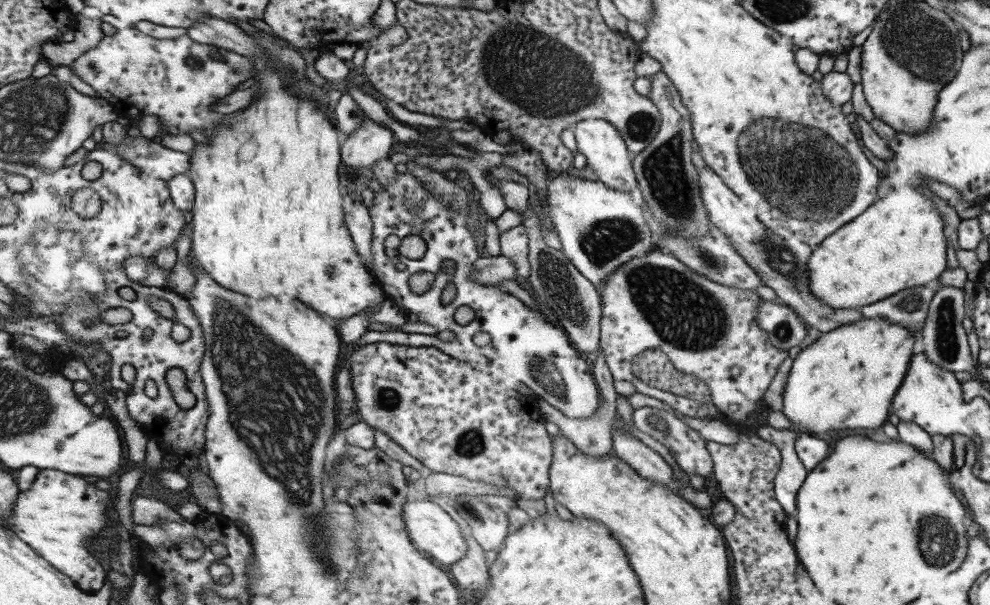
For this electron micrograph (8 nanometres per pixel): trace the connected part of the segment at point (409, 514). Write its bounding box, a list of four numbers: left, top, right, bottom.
[404,499,468,569]

